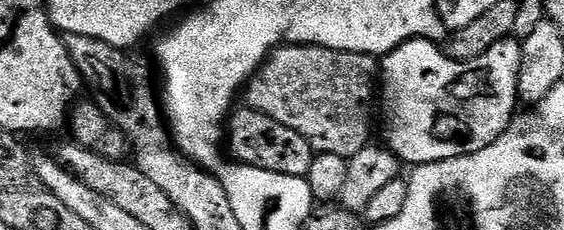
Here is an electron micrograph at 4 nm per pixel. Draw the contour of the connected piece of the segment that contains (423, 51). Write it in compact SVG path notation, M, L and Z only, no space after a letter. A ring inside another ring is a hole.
M513 38L503 42L495 42L495 46L491 46L491 50L487 50L487 54L479 54L479 58L474 60L453 60L431 40L409 40L406 44L394 48L392 52L386 52L379 64L379 108L380 111L381 108L385 111L384 143L400 158L402 165L430 164L431 162L443 162L451 158L475 154L479 150L491 146L491 142L498 140L509 129L510 124L513 123L514 115L518 111L521 47L522 45Z

